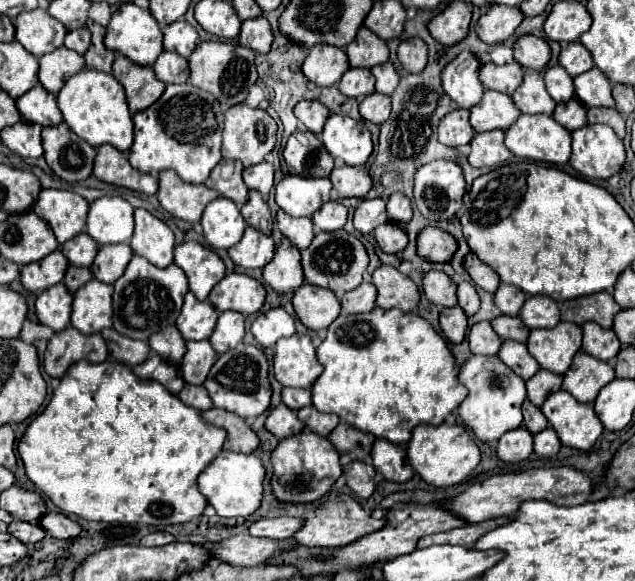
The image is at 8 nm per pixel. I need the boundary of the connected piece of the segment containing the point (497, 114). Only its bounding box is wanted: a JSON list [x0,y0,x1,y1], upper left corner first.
[470,90,520,132]

